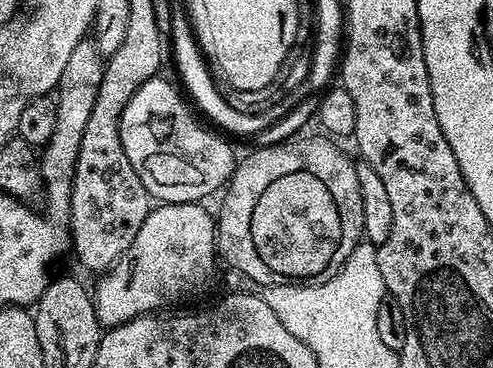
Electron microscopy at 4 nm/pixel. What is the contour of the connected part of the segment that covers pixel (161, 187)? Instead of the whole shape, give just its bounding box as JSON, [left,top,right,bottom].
[121,79,235,204]

